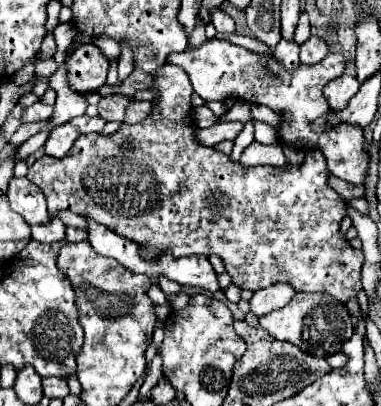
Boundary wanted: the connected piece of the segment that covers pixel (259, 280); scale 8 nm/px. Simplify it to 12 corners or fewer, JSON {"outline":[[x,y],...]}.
{"outline":[[192,85],[28,169],[144,257],[340,303],[364,253],[320,151],[244,167],[194,141]]}

